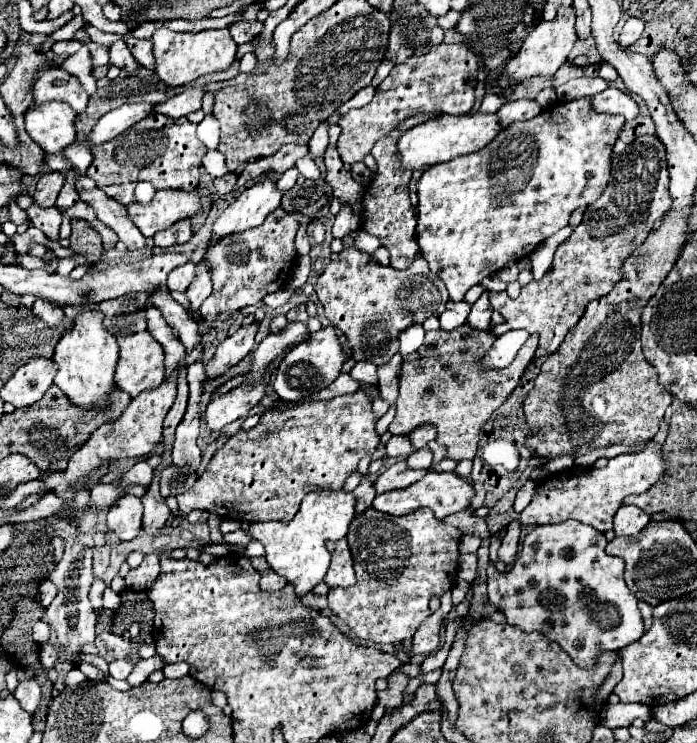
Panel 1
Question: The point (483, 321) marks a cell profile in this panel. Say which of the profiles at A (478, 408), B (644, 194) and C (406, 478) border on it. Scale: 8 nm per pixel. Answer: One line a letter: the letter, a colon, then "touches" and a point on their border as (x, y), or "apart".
A: touches (476, 330)
B: touches (489, 301)
C: apart

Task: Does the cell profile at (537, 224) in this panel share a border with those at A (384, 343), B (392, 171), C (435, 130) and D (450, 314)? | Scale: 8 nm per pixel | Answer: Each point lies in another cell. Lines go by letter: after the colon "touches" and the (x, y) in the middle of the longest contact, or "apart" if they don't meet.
A: touches (434, 272)
B: touches (415, 231)
C: touches (468, 153)
D: touches (456, 301)

